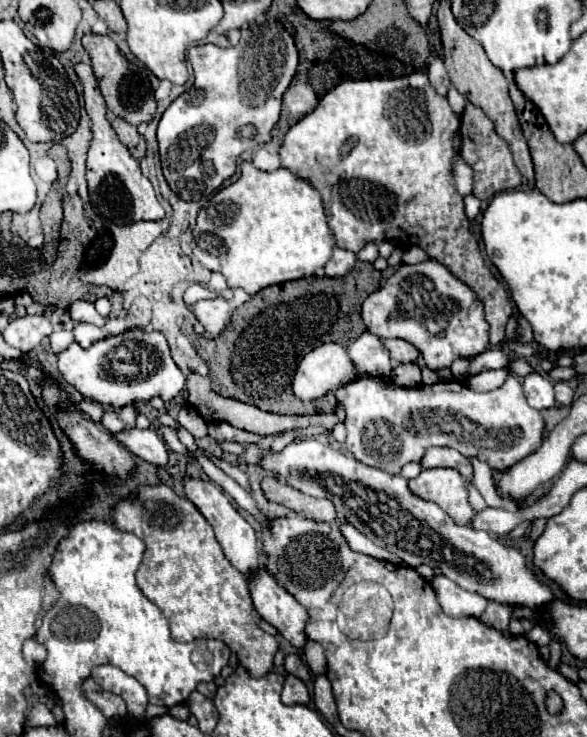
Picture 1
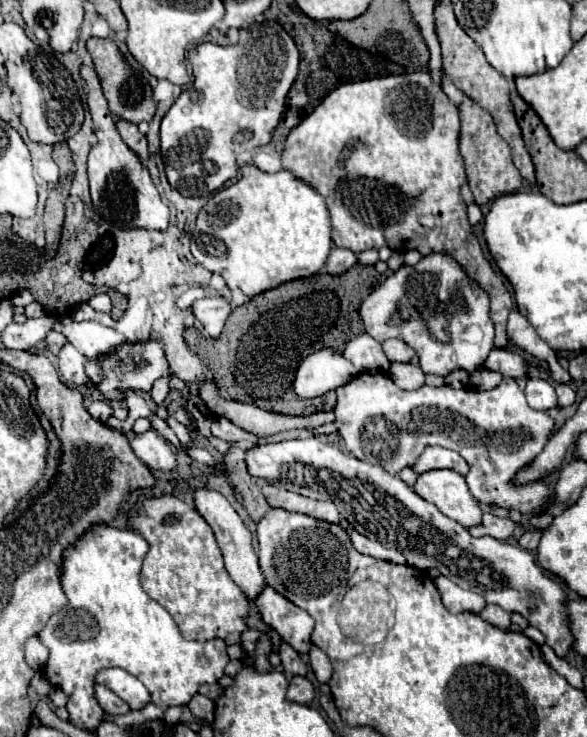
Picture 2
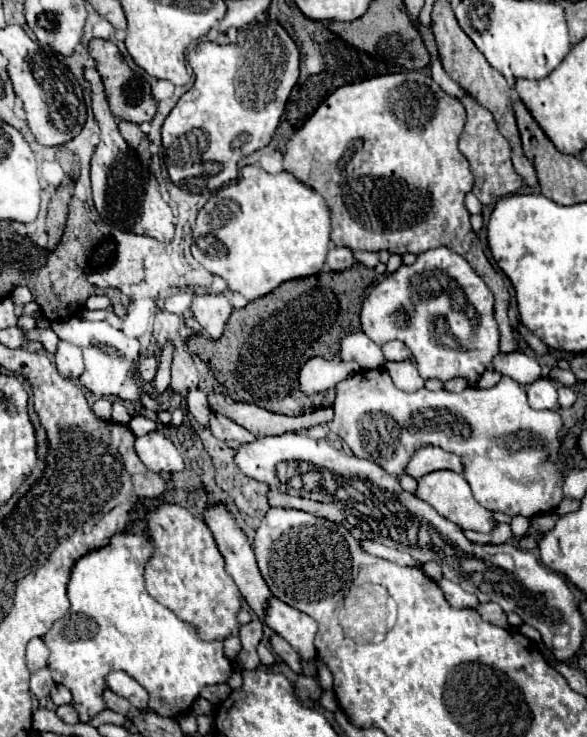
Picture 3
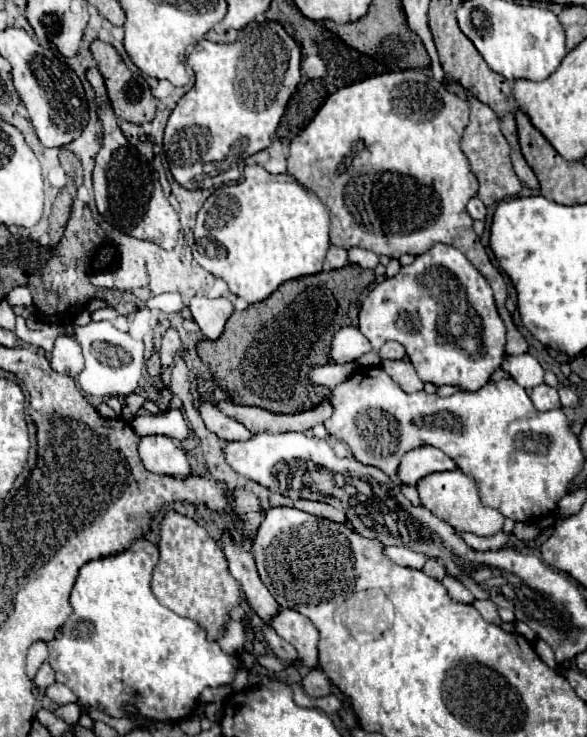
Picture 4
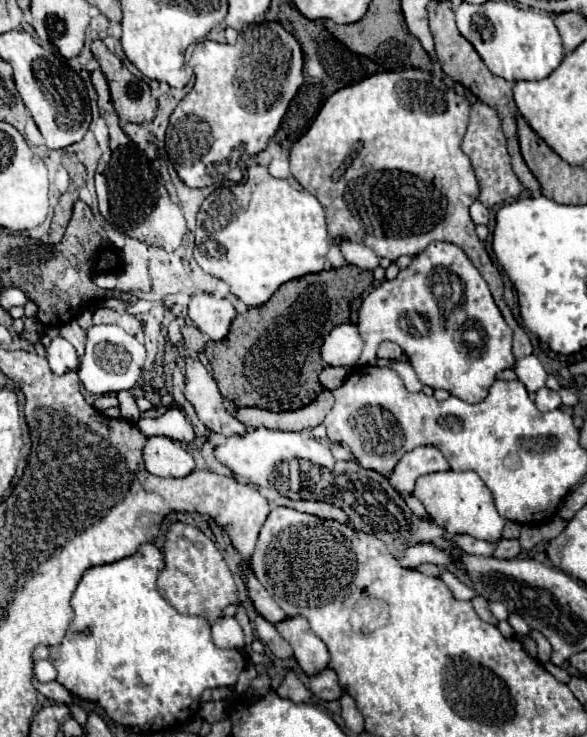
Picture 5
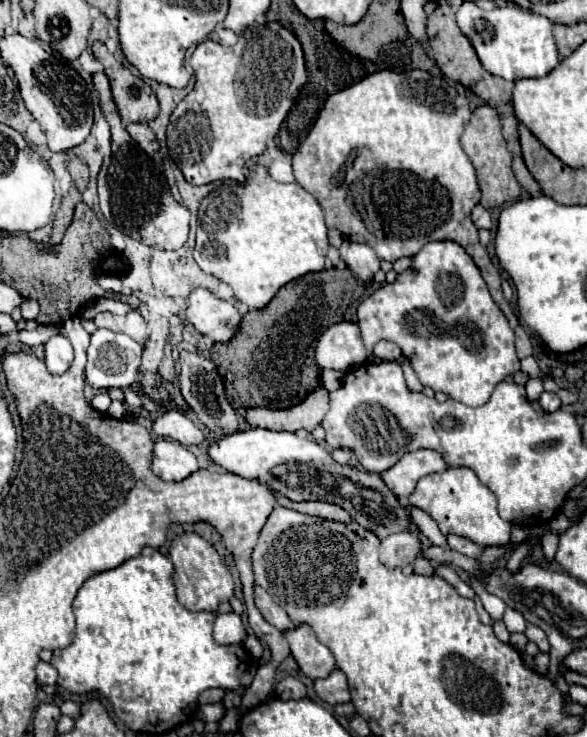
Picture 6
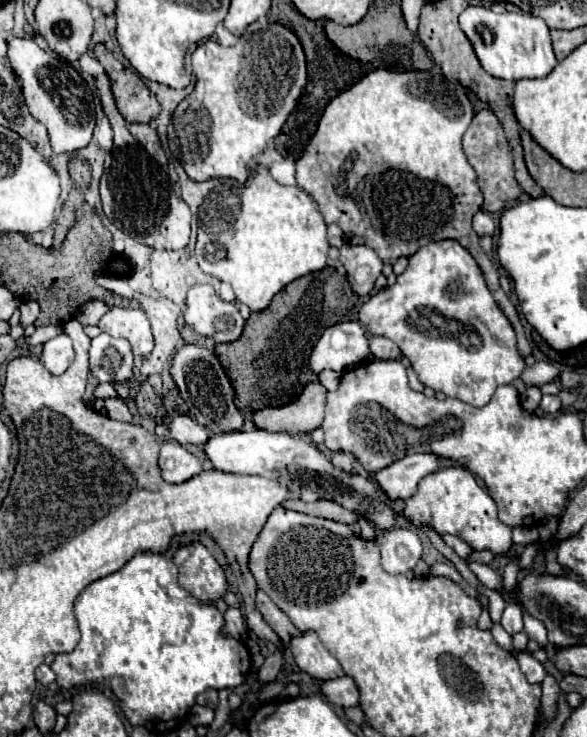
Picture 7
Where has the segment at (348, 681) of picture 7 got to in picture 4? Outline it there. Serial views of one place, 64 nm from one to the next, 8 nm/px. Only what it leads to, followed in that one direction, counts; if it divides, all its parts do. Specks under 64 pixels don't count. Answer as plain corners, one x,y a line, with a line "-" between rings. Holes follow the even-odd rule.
314,668
308,676
302,678
302,688
308,696
328,696
330,694
330,680
322,668

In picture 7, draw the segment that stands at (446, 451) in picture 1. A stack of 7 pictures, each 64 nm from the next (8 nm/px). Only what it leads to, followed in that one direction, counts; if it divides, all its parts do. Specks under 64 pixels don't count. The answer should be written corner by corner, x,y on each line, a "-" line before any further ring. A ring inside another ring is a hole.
410,454
402,460
386,466
376,474
376,482
392,500
406,500
414,496
418,482
440,468
440,458
436,454

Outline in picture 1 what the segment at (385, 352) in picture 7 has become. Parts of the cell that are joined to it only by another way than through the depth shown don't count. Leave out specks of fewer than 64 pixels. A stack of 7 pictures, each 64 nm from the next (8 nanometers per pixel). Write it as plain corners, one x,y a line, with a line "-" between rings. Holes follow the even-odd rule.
394,338
394,340
384,340
384,346
390,350
392,360
396,362
416,362
420,358
420,352
416,346
412,346
410,342
402,340
402,338

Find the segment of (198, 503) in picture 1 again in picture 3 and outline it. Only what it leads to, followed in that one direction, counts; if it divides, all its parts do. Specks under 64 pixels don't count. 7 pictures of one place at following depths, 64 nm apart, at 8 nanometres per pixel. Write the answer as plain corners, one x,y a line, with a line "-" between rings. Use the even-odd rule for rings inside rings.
214,504
214,506
204,508
204,520
206,520
208,528
214,534
214,540
218,544
218,548
220,548
220,554
226,560
226,572
232,576
232,580
236,582
240,594
246,598
246,602
250,604
250,608
262,620
266,604
268,604
268,598
270,598
270,590
268,590
264,578
262,578
262,574
260,574
260,570
256,566
256,558
254,558
252,546
248,542
248,536
242,532
242,528
236,522
236,516
226,508
226,504

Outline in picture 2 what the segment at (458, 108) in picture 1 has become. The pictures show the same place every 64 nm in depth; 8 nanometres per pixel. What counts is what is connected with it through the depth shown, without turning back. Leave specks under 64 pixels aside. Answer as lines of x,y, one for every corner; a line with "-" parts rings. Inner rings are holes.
442,74
442,90
446,92
446,96
450,98
450,102
454,104
454,106
460,106
462,104
462,100
464,100
464,94
452,84
452,80
450,78
446,78
444,74

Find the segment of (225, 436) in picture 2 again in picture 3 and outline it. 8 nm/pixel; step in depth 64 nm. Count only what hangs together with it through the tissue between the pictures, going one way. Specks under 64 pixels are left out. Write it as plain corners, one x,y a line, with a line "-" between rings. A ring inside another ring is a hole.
220,414
210,416
210,432
212,432
218,440
226,440
226,442
238,440
238,442
246,444
246,442
254,442
254,440
256,440
256,436
250,434
246,428
238,426
236,422
232,422
230,418
220,416

